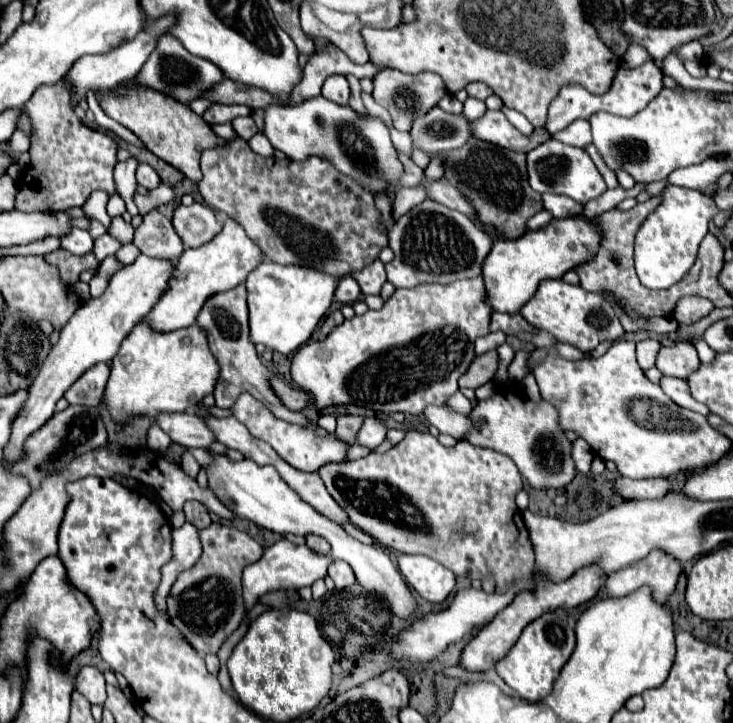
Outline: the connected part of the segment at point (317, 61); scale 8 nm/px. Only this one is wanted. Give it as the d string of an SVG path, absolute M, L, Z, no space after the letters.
M329 45L323 51L315 51L313 59L307 61L307 65L303 69L301 83L297 83L297 91L293 91L293 95L289 99L289 105L297 105L305 99L319 97L325 79L329 75L335 75L335 73L339 73L339 75L353 73L355 77L363 79L363 77L375 77L379 73L379 69L373 67L371 63L355 65L355 63L349 61L349 57L343 51Z

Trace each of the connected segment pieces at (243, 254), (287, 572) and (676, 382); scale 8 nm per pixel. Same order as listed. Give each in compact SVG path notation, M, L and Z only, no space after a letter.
M227 217L223 229L209 243L197 249L183 251L183 255L175 261L175 269L169 277L169 287L139 323L147 323L151 331L175 331L189 327L209 295L233 289L235 285L245 281L247 273L261 261L261 257L261 249L251 243L243 227Z
M287 539L277 541L275 545L271 545L263 557L253 563L247 565L243 571L243 599L245 599L245 607L247 611L265 595L271 591L299 591L301 587L311 585L317 579L323 579L327 575L327 567L331 563L331 555L321 557L317 553L313 553L307 545L293 545Z
M663 377L661 379L661 389L679 405L691 411L697 411L701 415L709 415L709 409L705 409L703 403L697 403L691 395L689 395L689 385L677 377Z

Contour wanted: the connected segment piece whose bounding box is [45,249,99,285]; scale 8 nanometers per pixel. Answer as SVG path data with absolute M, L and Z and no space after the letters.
M55 249L53 253L45 255L45 259L49 259L49 263L53 263L53 267L57 267L57 271L61 275L61 281L65 285L73 285L79 279L81 271L97 269L97 265L99 265L93 251L89 251L89 255L77 257L77 255L71 255L69 251L57 251Z

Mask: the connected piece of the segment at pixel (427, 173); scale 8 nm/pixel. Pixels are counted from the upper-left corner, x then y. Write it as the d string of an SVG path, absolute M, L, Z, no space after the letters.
M433 159L429 163L429 167L424 170L424 176L430 181L437 180L443 177L443 159Z

